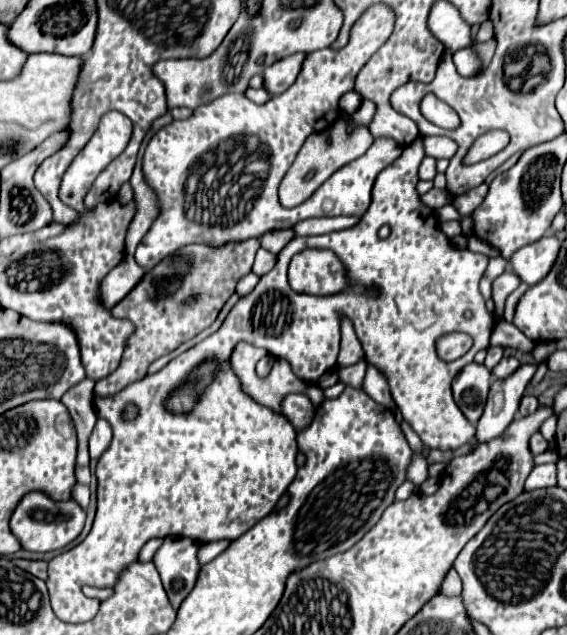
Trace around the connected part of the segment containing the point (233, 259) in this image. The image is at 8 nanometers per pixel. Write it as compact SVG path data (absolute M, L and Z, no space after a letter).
M259 239L231 241L221 247L209 245L185 245L175 255L163 259L153 269L143 275L143 281L123 301L119 301L111 313L119 319L129 319L135 323L135 333L129 337L121 365L117 371L95 383L95 395L111 397L125 389L129 383L143 379L147 375L149 363L171 353L181 343L193 339L203 329L207 329L221 307L235 293L237 281L251 273L255 253L259 249Z

